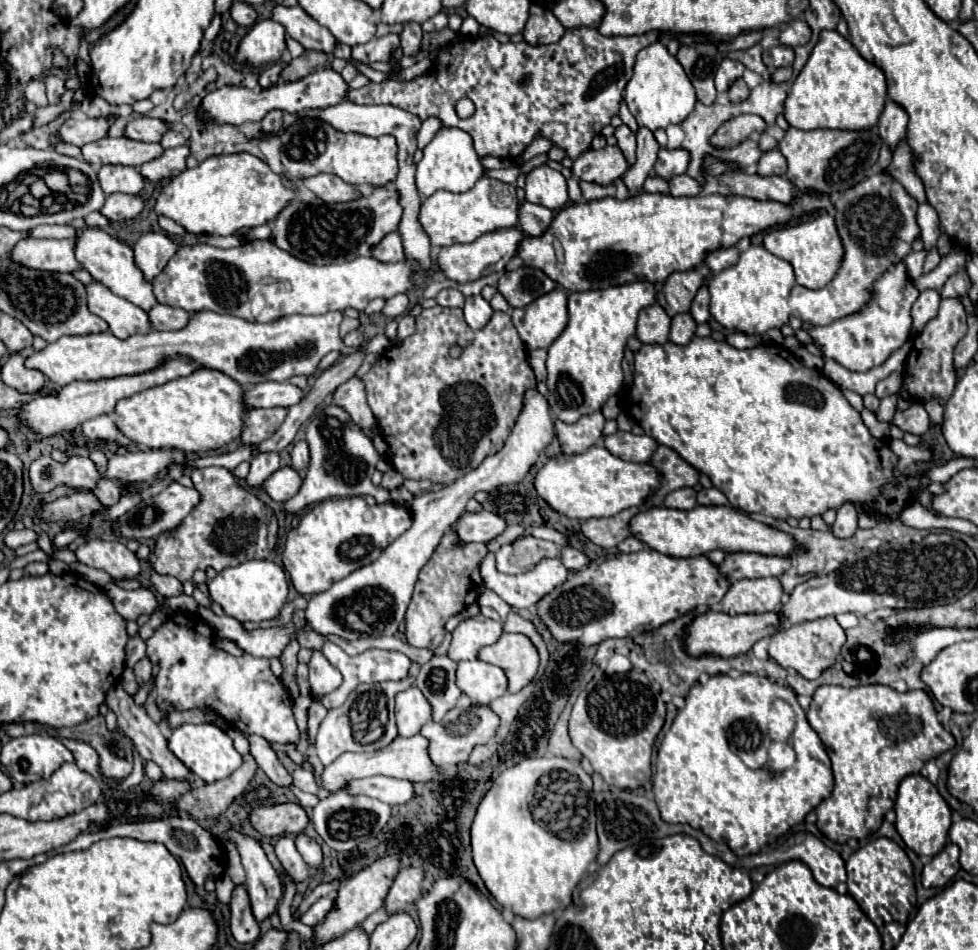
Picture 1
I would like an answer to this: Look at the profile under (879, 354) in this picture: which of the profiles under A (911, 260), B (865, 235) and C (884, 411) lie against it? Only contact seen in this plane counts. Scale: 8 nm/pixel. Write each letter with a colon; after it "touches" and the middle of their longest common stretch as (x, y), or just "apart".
A: touches (906, 270)
B: touches (862, 306)
C: apart

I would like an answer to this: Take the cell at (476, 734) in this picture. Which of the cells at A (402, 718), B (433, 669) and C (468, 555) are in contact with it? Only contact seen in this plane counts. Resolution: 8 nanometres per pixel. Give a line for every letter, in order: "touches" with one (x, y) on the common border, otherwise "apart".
A: touches (423, 725)
B: touches (443, 715)
C: apart

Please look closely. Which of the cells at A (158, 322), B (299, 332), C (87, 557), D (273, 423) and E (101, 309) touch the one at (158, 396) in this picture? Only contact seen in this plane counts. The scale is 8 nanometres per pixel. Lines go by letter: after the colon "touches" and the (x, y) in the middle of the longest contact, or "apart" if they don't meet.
A: apart
B: touches (227, 376)
C: apart
D: touches (243, 424)
E: apart

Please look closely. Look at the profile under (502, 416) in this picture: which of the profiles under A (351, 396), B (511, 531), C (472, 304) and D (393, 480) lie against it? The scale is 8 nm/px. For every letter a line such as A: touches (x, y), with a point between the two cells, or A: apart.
A: touches (367, 401)
B: apart
C: touches (470, 326)
D: touches (398, 472)

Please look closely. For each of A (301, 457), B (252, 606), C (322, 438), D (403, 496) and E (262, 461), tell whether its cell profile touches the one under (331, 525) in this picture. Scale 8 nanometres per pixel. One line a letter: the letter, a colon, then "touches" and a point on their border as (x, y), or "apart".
A: apart
B: touches (286, 577)
C: touches (339, 497)
D: touches (401, 506)
E: apart

